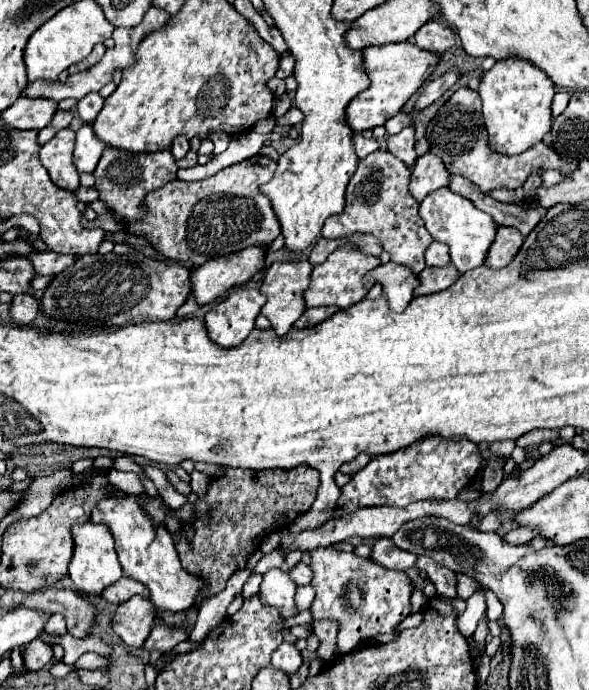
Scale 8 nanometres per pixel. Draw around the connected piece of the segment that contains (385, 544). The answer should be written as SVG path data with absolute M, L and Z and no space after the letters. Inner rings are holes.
M379 538L371 548L371 560L387 570L409 570L413 568L417 556L395 548L395 544L391 544L391 538Z

